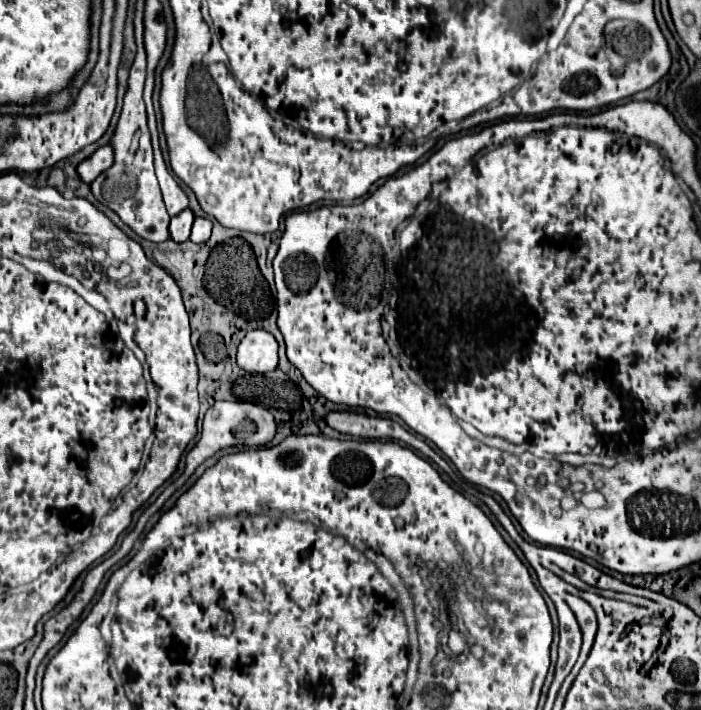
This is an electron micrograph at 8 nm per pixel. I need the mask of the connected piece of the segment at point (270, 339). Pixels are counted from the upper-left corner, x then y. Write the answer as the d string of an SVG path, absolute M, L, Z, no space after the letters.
M264 329L248 331L238 345L238 367L248 373L268 373L278 365L278 343L272 333Z

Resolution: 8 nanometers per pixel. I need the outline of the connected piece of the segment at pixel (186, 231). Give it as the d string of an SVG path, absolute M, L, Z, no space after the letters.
M184 209L182 213L178 213L176 217L172 217L170 221L170 239L176 241L176 243L184 243L188 241L190 237L190 229L192 229L192 221L194 221L194 215L190 209Z

